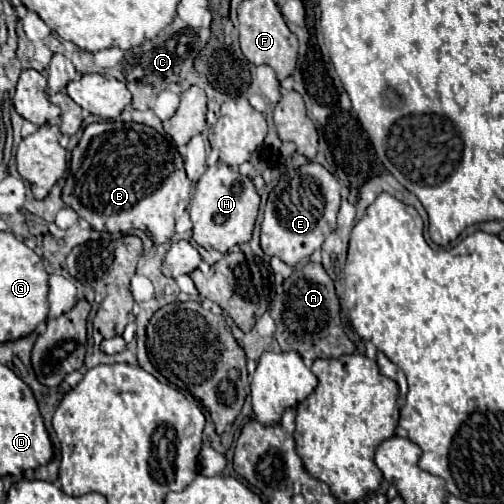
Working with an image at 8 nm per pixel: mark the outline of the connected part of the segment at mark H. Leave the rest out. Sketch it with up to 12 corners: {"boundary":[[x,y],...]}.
{"boundary":[[216,163],[190,203],[194,241],[228,253],[250,241],[260,195]]}

